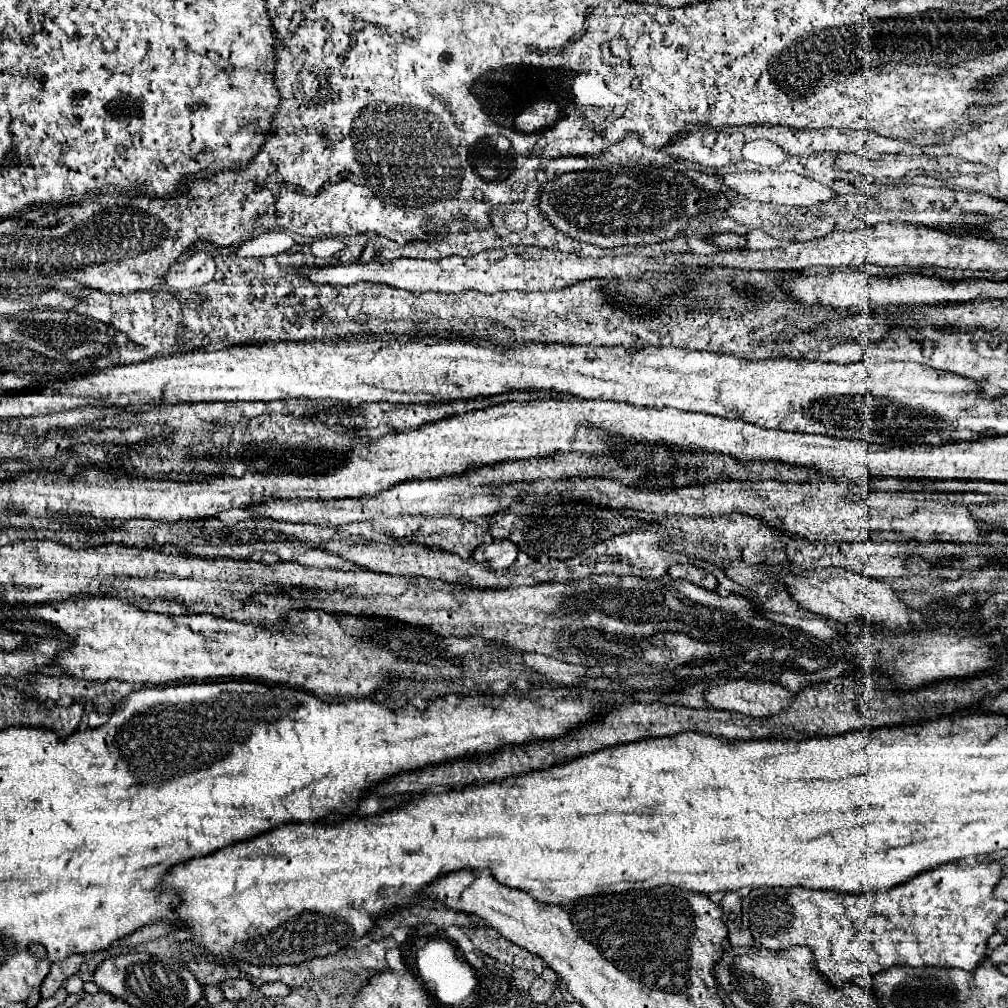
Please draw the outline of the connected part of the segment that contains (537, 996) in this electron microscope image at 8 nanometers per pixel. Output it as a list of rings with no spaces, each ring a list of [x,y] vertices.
[[[544,968],[544,972],[530,986],[532,1002],[536,1002],[536,1004],[546,1002],[552,996],[552,990],[556,984],[558,984],[558,976],[550,968]]]

